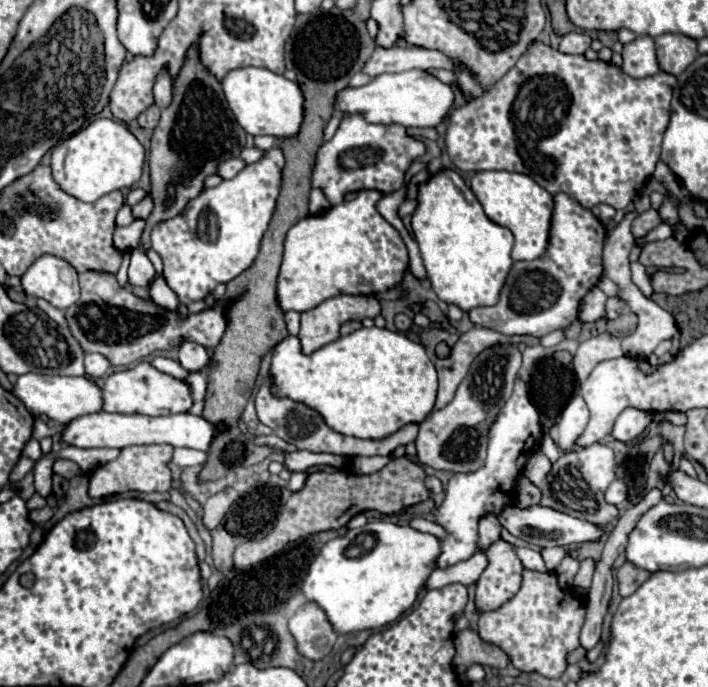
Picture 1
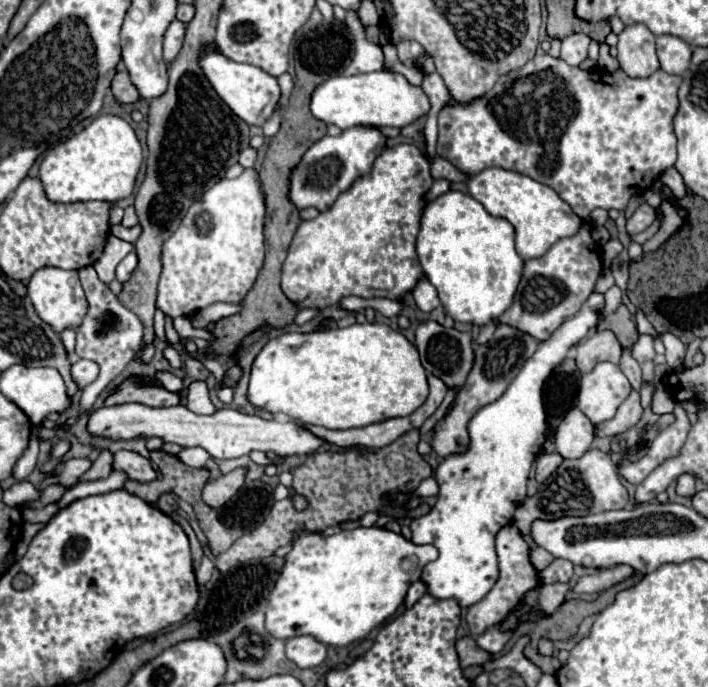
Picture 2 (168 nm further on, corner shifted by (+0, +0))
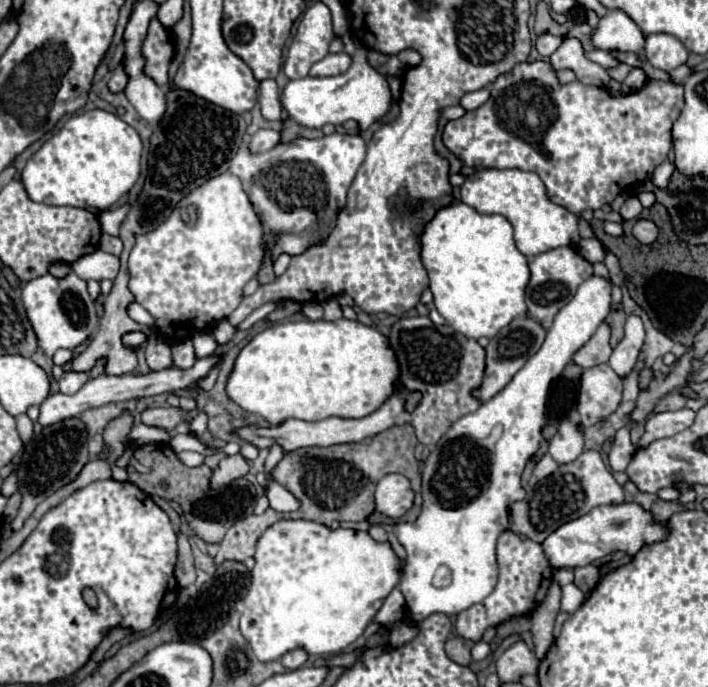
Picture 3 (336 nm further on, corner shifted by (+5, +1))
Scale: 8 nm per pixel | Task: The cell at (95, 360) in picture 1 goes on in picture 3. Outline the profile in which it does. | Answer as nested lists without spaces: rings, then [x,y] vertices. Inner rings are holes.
[[[66,371],[66,373],[60,377],[60,391],[66,393],[66,395],[72,395],[72,393],[76,393],[88,379],[90,379],[88,373]]]

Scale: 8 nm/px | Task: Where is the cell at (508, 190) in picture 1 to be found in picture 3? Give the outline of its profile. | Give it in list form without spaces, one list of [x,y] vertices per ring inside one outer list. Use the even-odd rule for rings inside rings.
[[[478,169],[466,177],[462,185],[462,201],[474,207],[478,213],[504,215],[514,227],[514,241],[520,253],[526,257],[564,247],[576,245],[580,240],[578,216],[550,201],[546,185],[538,175],[520,169]]]

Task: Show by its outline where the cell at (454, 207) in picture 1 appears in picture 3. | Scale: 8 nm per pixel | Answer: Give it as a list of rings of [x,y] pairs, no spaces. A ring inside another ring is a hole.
[[[450,203],[436,211],[434,219],[426,223],[420,237],[420,257],[430,277],[430,291],[434,293],[434,305],[450,327],[462,331],[462,335],[494,337],[514,317],[526,315],[524,289],[530,279],[526,257],[516,249],[512,239],[512,225],[502,215],[482,215],[466,203]]]

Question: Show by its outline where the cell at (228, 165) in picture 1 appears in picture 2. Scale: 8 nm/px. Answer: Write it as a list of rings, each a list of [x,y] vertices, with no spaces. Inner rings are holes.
[[[245,148],[243,152],[241,152],[241,156],[239,156],[239,164],[243,166],[243,168],[255,168],[257,166],[257,150],[255,148]]]

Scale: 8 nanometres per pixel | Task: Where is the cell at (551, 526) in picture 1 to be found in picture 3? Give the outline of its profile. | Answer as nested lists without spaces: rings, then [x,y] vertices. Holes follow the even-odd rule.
[[[620,503],[620,505],[594,507],[594,511],[560,525],[544,539],[542,549],[552,567],[574,569],[592,565],[594,561],[616,551],[624,551],[634,557],[644,545],[660,543],[668,535],[670,535],[670,525],[666,519],[658,521],[648,509],[644,509],[638,503]]]

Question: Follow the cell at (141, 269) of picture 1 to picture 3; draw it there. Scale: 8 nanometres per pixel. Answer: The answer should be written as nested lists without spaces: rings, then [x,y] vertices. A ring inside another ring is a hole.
[[[98,249],[94,251],[94,255],[84,255],[82,259],[78,259],[78,263],[72,263],[72,269],[84,281],[114,279],[120,271],[120,259],[116,255]]]

